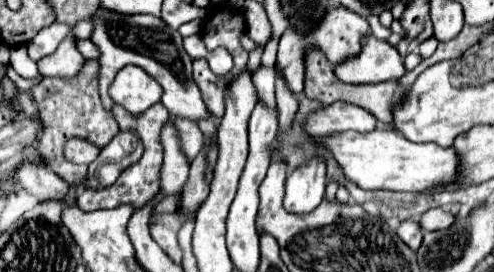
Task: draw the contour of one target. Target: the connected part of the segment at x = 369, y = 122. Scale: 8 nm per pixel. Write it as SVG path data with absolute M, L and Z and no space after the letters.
M349 103L327 105L307 117L307 133L315 137L325 137L325 133L343 133L343 131L373 131L377 119L365 109Z

